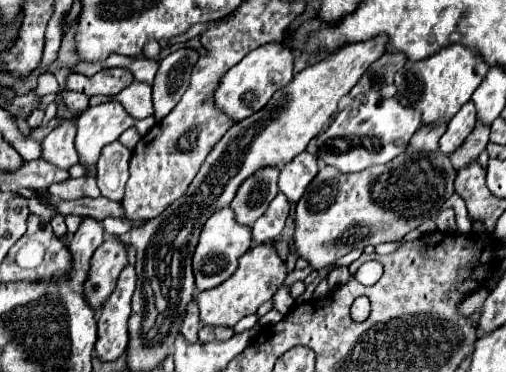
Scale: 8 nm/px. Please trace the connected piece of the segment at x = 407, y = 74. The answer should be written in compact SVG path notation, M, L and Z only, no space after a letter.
M450 45L428 59L416 63L406 61L406 65L396 73L394 79L394 85L398 87L396 99L404 107L420 109L422 125L446 125L454 117L454 113L460 111L466 101L470 101L472 93L478 89L486 73L488 65L482 57L478 57L478 53L462 45Z

